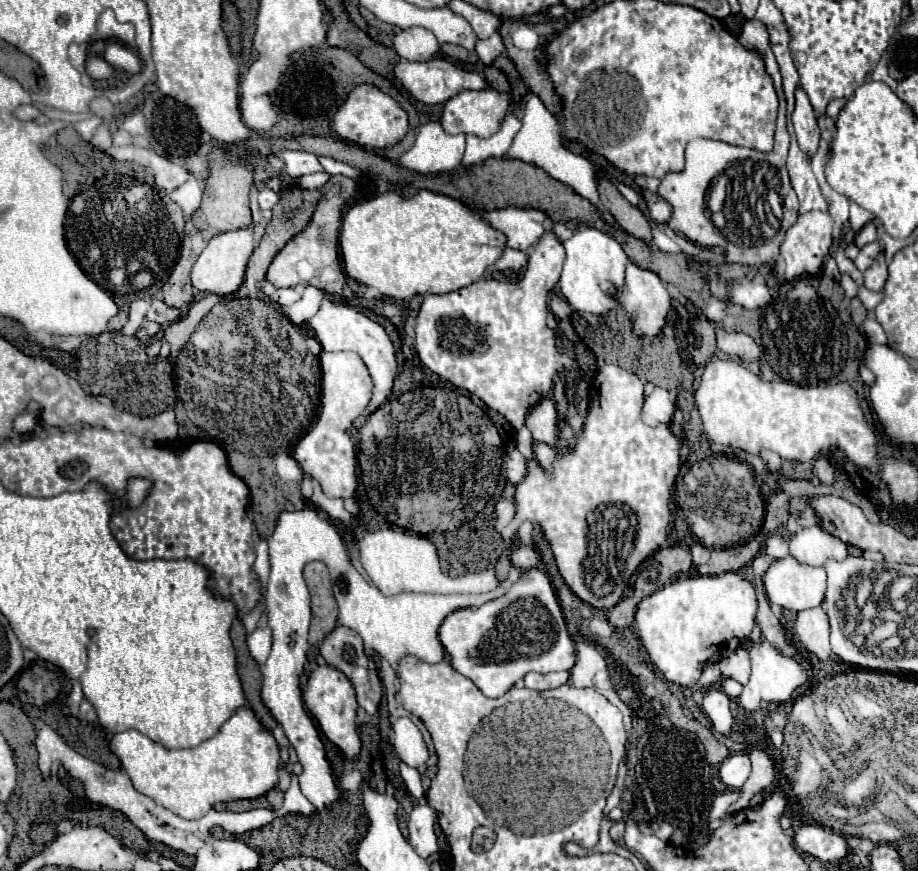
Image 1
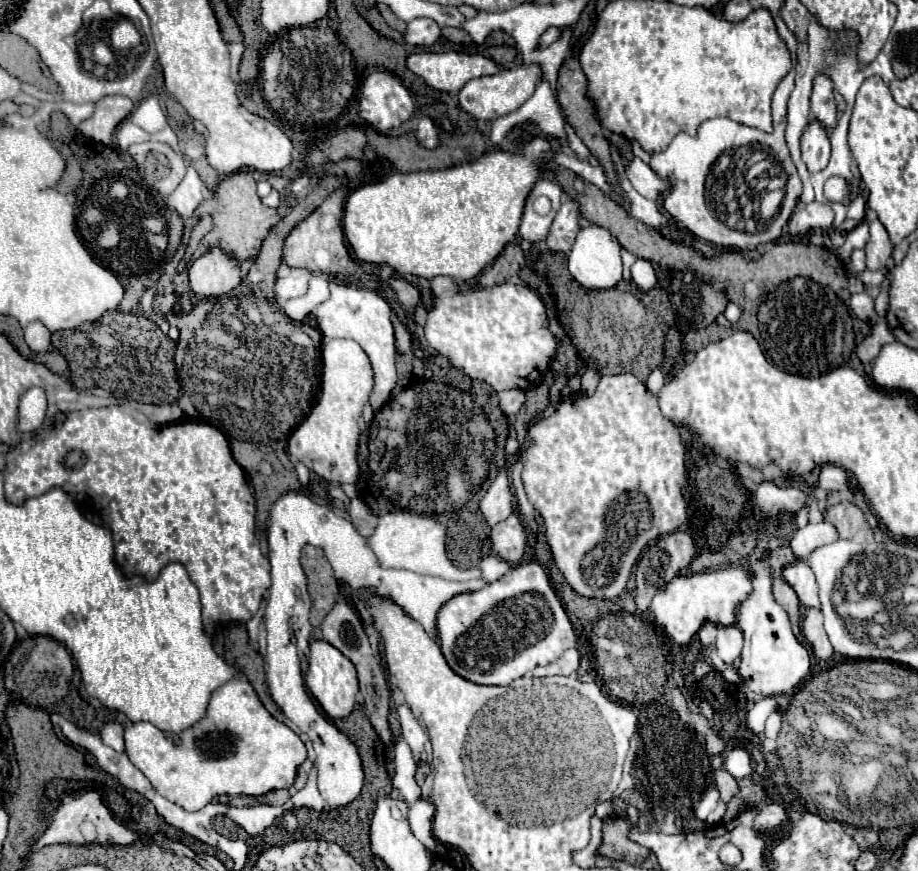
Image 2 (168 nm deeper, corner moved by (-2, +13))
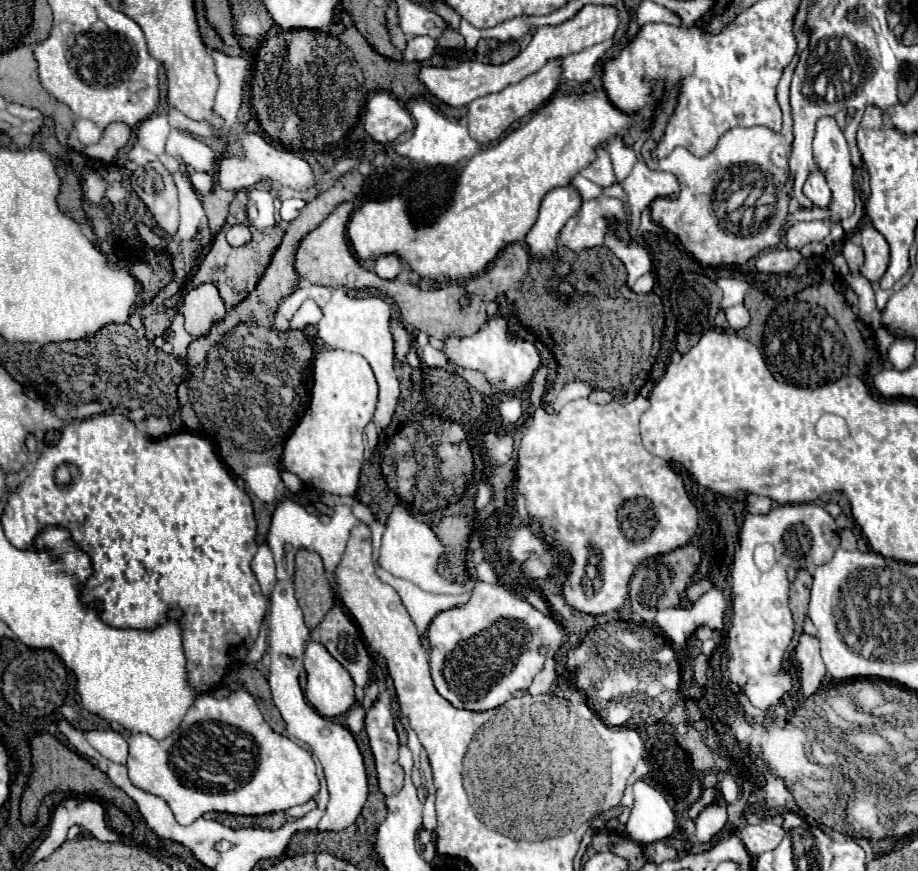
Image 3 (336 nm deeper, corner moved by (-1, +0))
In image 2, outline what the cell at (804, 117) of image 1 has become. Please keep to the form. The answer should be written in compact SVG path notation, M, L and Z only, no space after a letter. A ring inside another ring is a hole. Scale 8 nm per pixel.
M811 121L805 127L805 133L801 137L801 149L803 149L803 161L811 175L827 167L831 147L829 147L827 131L819 121Z

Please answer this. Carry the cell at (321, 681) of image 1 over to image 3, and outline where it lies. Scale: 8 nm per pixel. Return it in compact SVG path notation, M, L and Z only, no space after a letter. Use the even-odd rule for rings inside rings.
M316 642L306 644L304 668L307 674L305 697L322 716L336 718L336 716L346 714L352 708L352 704L356 702L356 698L354 698L354 680L348 674L348 670L336 658L332 658L328 654L328 650L322 644L316 644Z

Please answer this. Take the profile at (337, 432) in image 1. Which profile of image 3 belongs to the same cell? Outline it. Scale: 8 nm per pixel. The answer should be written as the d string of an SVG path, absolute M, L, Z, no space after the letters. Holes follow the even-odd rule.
M324 350L314 358L314 388L310 408L284 446L284 468L294 472L306 486L318 490L353 496L364 464L364 426L372 420L378 400L378 384L364 356Z

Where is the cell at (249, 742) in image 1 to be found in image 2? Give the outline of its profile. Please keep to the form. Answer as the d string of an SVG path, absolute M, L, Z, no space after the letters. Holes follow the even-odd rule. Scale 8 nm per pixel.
M233 677L223 687L211 693L207 711L199 723L181 731L165 733L151 723L133 723L125 729L125 753L131 763L151 781L151 785L171 803L185 811L203 809L217 795L265 795L275 789L291 789L297 779L297 769L307 759L305 743L285 723L279 723L259 701L251 683L243 677Z

